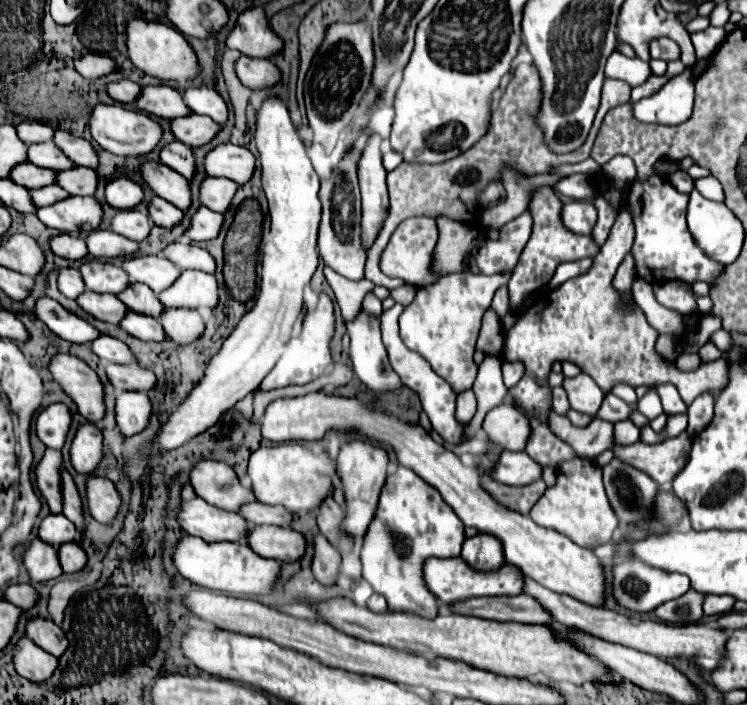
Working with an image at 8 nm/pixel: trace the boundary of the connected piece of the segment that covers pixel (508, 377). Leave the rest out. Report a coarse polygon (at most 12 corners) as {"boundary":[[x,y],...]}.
{"boundary":[[503,361],[507,389],[523,377],[523,363]]}

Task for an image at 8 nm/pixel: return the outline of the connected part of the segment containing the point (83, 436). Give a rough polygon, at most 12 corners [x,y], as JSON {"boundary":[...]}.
{"boundary":[[95,423],[79,425],[71,465],[89,475],[103,451]]}

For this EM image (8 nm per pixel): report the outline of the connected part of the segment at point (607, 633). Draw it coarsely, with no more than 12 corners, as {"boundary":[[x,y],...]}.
{"boundary":[[525,577],[523,593],[555,621],[671,659],[723,657],[729,633],[633,619],[553,593]]}

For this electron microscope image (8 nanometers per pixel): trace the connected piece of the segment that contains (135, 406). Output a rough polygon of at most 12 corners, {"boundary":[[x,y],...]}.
{"boundary":[[141,391],[115,395],[115,421],[123,437],[141,433],[151,401]]}

